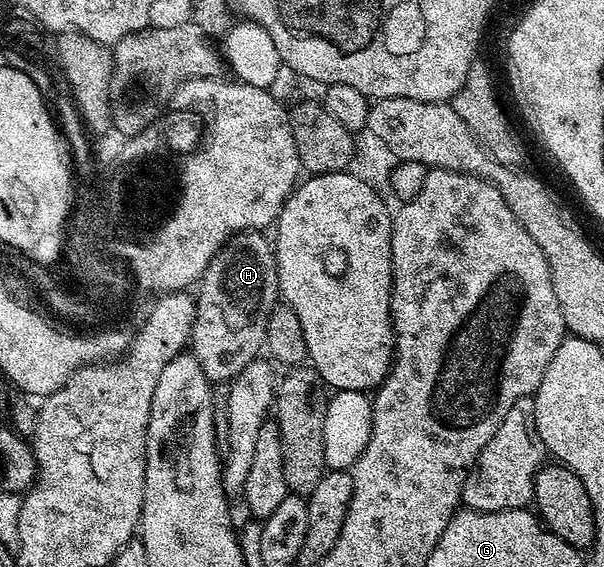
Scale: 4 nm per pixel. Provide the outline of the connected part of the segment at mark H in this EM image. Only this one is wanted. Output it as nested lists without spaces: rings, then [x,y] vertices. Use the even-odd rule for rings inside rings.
[[[262,231],[236,232],[220,248],[209,266],[197,281],[195,296],[195,321],[191,327],[189,351],[197,358],[205,378],[212,382],[230,382],[264,351],[265,322],[273,311],[279,295],[279,275],[275,265],[275,250],[270,239]]]

